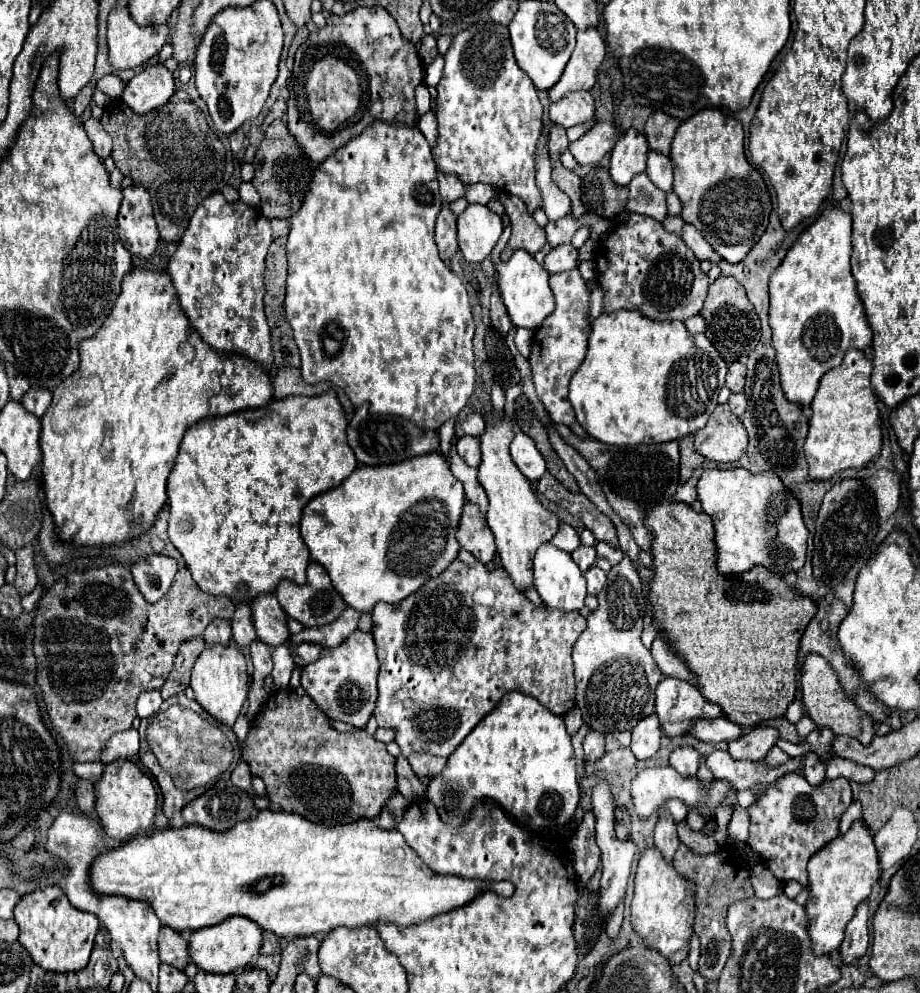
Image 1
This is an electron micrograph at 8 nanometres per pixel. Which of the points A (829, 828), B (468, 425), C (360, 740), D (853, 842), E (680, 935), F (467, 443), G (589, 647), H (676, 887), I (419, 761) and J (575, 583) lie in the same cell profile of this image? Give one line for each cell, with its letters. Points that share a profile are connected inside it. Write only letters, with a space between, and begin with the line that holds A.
A
B
C
D
E H
F
G
I
J

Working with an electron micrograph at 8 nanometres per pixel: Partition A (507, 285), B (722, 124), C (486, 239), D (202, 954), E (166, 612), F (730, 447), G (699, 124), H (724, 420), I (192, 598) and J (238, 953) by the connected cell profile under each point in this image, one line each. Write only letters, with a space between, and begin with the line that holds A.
A
B G
C
D J
E I
F H

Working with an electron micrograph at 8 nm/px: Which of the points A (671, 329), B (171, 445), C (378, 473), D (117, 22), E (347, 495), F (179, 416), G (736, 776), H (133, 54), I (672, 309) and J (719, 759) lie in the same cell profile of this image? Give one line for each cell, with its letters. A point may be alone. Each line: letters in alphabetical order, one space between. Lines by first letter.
A
B F
C E
D H
G J
I

